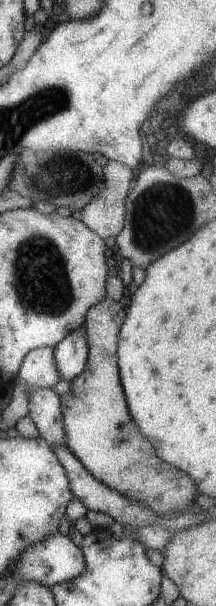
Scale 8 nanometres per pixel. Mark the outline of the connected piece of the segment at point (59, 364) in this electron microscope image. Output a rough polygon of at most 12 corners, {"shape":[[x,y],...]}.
{"shape":[[83,328],[54,347],[54,362],[70,382],[87,363],[88,341]]}

